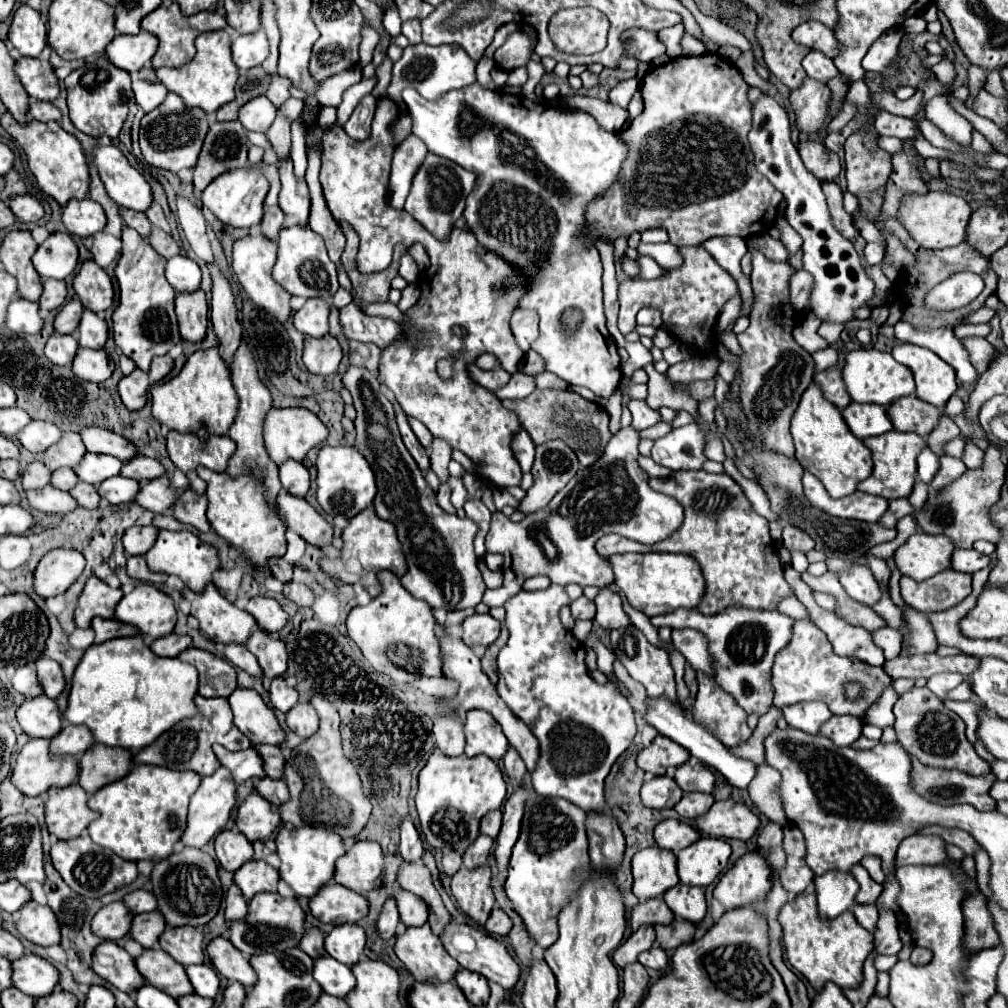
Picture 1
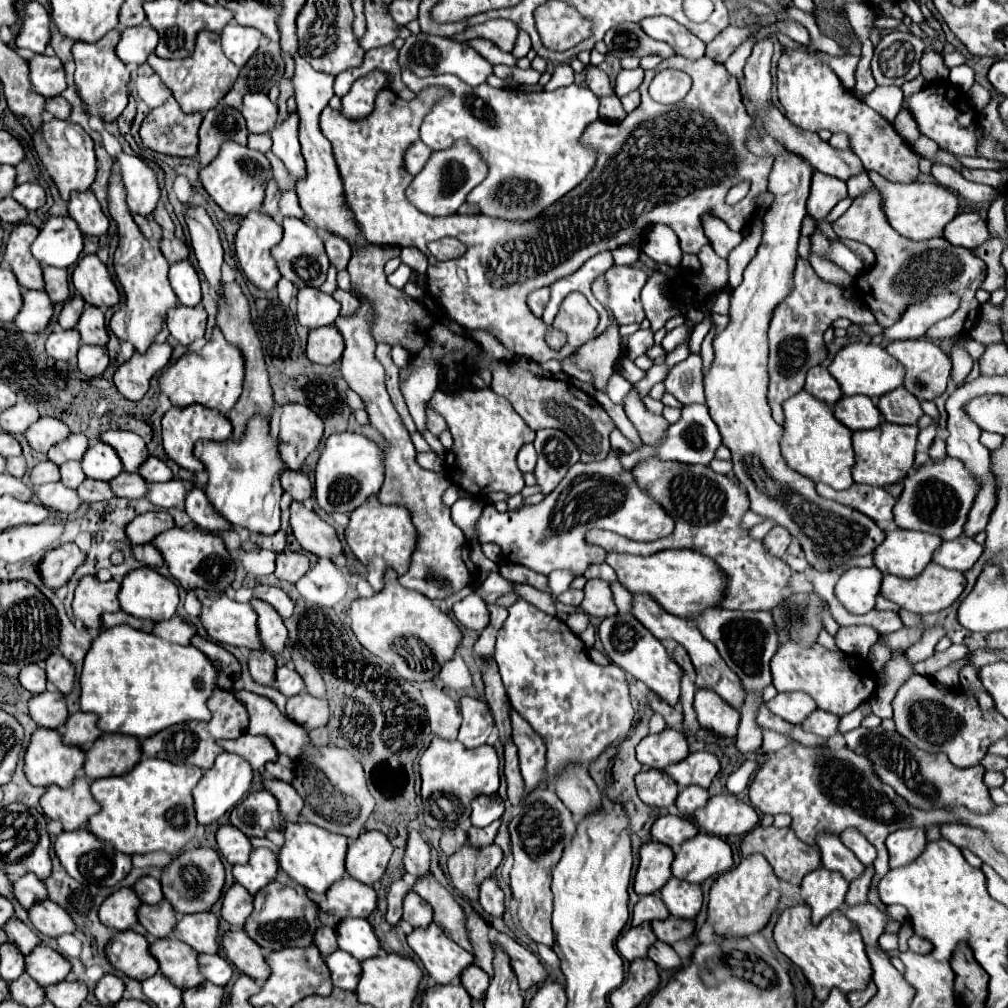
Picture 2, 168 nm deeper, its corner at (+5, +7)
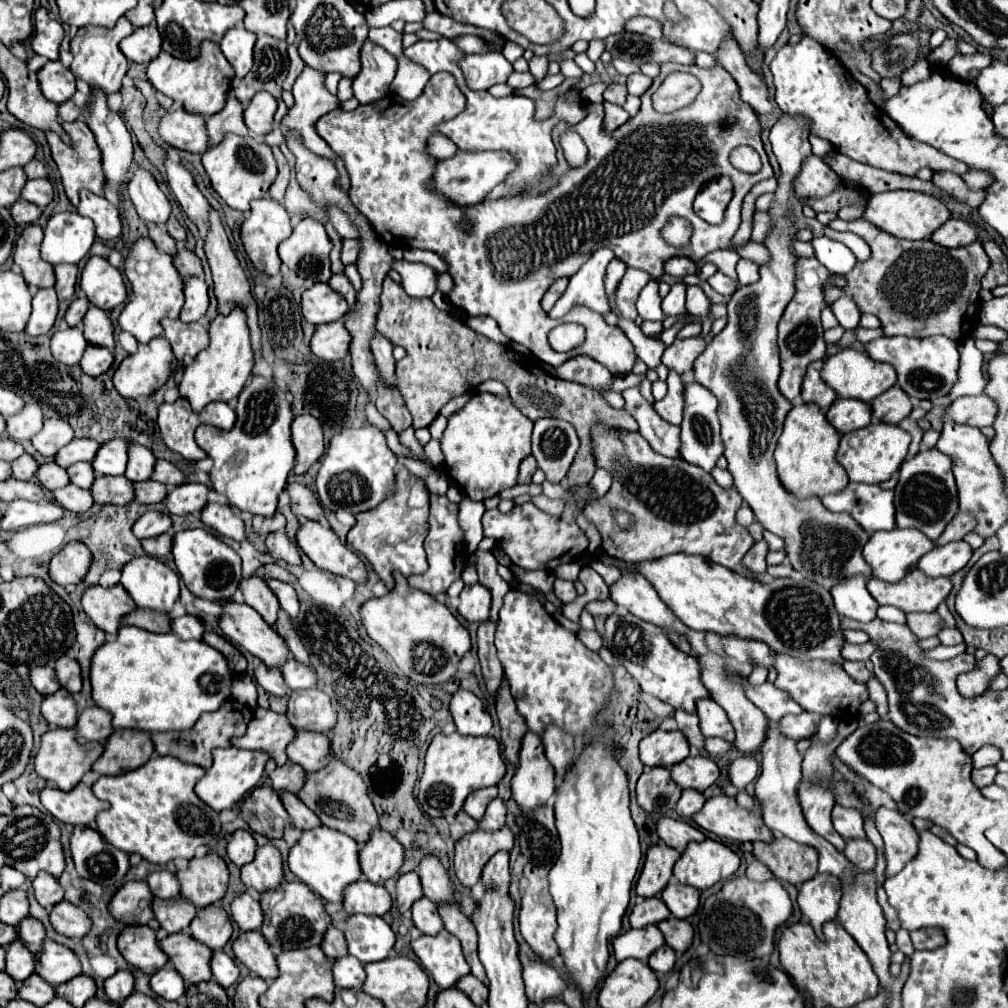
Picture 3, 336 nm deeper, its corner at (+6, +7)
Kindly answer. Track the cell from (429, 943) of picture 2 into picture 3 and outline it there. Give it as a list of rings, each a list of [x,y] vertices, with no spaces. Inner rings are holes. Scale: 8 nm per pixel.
[[[445,929],[433,937],[421,935],[419,939],[411,941],[411,949],[423,963],[425,971],[435,979],[439,989],[453,987],[463,975],[469,973],[459,939]]]

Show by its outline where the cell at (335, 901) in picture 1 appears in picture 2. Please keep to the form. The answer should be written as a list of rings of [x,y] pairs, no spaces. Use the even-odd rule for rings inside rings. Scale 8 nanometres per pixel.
[[[346,875],[328,889],[324,901],[320,901],[318,905],[324,913],[338,915],[340,919],[370,917],[370,913],[378,905],[378,899],[372,887]]]

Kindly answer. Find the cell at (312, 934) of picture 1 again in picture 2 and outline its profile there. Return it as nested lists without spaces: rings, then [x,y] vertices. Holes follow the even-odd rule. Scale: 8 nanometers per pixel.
[[[320,927],[314,935],[314,945],[320,949],[322,957],[330,955],[332,951],[338,949],[338,943],[336,943],[336,929],[332,927]]]

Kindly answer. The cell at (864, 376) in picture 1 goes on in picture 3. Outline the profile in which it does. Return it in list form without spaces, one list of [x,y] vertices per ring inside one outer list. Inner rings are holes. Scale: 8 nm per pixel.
[[[851,347],[841,349],[839,353],[827,357],[821,377],[823,377],[823,381],[827,381],[827,385],[831,389],[837,391],[837,397],[851,397],[851,399],[859,399],[865,403],[879,397],[881,393],[885,393],[889,387],[893,387],[897,383],[897,373],[889,363],[875,361],[867,353],[851,349]]]

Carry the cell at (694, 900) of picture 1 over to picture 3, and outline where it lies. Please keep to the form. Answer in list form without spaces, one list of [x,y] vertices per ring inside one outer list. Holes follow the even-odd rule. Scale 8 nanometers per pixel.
[[[669,881],[661,893],[661,899],[677,919],[687,919],[699,909],[699,891],[679,881]]]

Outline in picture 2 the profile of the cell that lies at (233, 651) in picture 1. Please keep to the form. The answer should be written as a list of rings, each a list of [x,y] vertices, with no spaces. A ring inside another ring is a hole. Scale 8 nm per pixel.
[[[250,651],[250,675],[256,683],[260,685],[274,685],[274,677],[276,677],[276,661],[270,653],[266,651]]]

